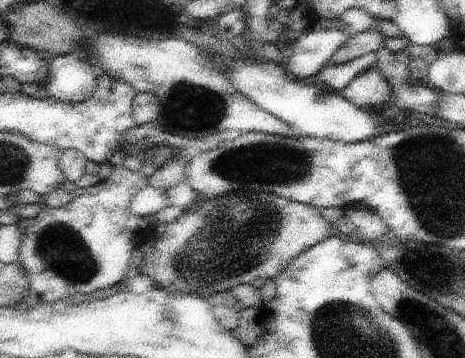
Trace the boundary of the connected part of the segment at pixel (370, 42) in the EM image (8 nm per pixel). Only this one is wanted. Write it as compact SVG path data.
M380 30L366 31L350 36L345 44L330 58L332 65L344 65L367 53L376 53L384 47L384 36Z

